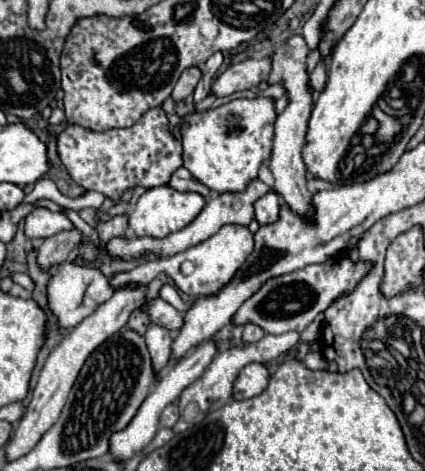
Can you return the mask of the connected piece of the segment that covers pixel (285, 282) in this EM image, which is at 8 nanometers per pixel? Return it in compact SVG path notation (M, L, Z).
M341 254L329 258L323 264L311 264L305 266L303 270L283 274L283 278L271 278L259 288L257 294L253 294L239 308L239 314L235 314L233 322L235 324L255 322L267 334L285 334L289 330L303 332L319 312L325 312L333 304L333 300L337 300L343 294L351 294L355 282L359 282L363 274L367 274L367 262L353 264L345 254Z

